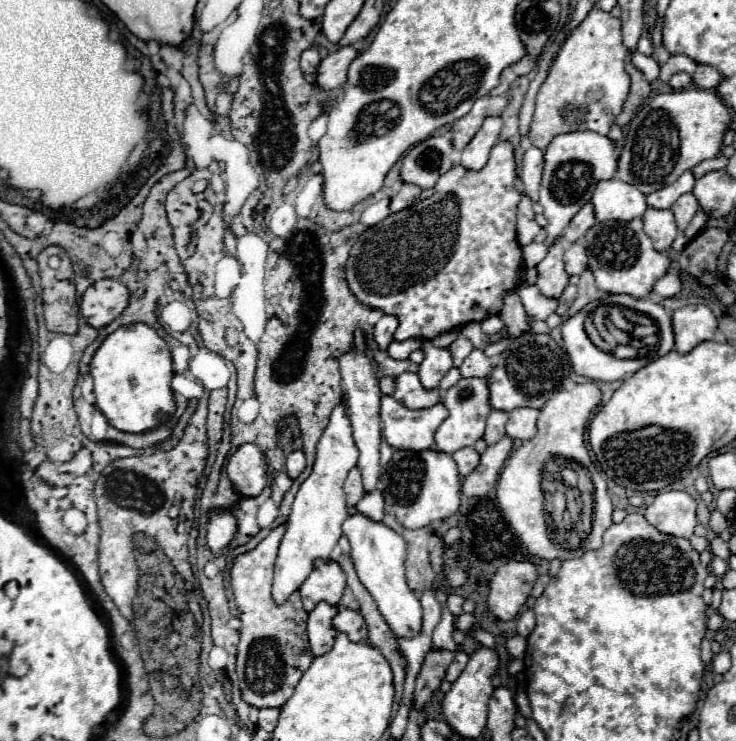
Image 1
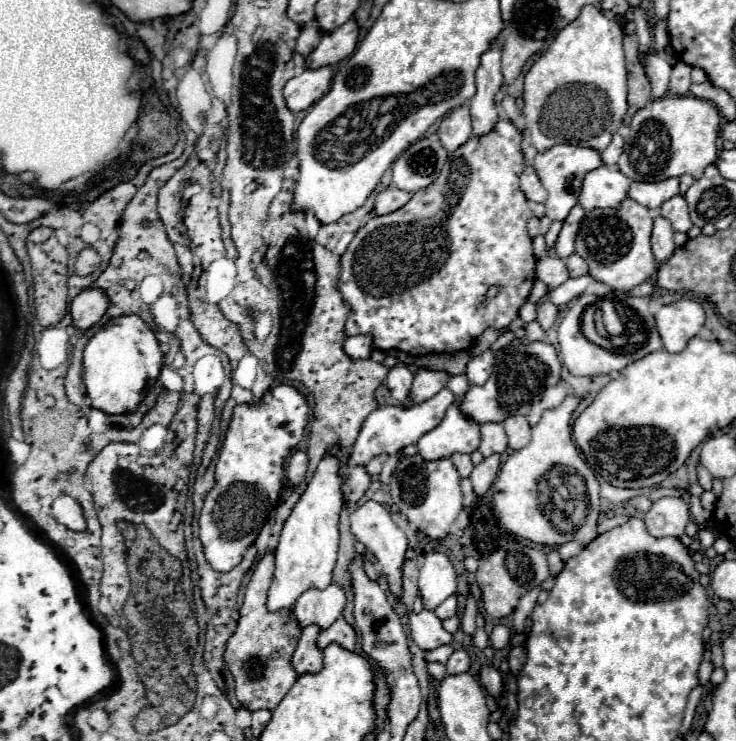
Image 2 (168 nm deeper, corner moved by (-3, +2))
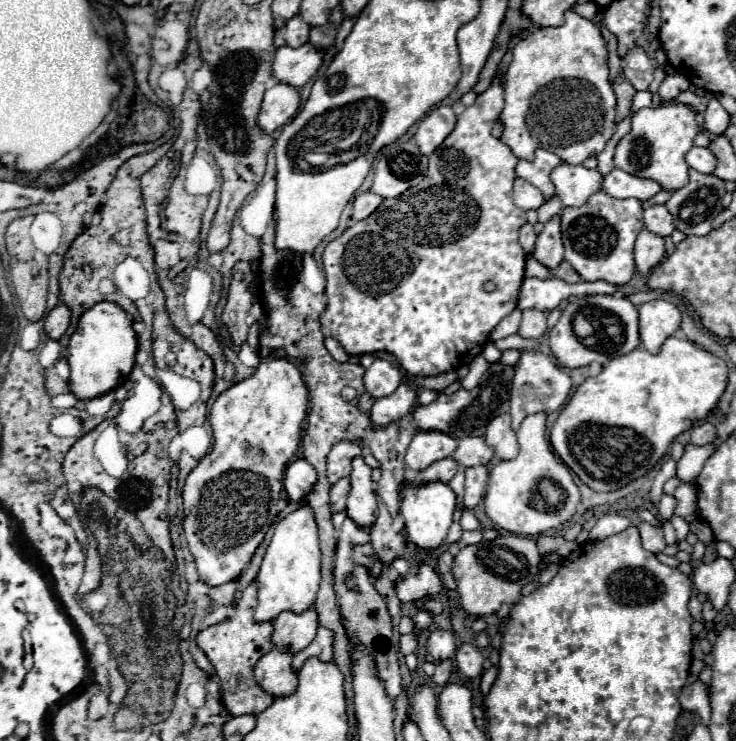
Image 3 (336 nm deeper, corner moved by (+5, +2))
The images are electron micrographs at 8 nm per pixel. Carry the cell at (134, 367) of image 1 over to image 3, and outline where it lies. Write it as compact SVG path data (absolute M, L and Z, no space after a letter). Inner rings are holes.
M100 301L92 305L78 319L76 331L70 335L66 349L66 361L70 365L70 391L78 399L94 399L108 393L118 385L120 373L130 373L136 361L138 339L132 329L132 319L128 313L110 301Z

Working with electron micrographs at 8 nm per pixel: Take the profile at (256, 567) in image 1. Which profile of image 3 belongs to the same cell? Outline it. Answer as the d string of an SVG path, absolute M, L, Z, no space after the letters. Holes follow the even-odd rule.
M256 583L248 585L240 597L240 603L236 607L236 615L228 621L222 621L218 625L206 627L196 635L198 647L206 653L210 663L216 669L216 675L220 677L222 685L222 703L228 709L230 715L258 715L266 707L272 705L272 695L264 693L262 687L254 681L254 665L256 661L272 651L272 623L256 623L252 619L252 613L256 609Z

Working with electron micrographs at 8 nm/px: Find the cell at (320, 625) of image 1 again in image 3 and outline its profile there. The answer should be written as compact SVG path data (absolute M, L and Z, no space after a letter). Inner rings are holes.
M272 649L254 667L254 679L272 697L288 697L298 687L298 677L292 671L292 655L286 649Z

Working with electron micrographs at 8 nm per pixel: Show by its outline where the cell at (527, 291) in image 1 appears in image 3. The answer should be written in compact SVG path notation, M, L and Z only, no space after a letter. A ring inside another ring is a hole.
M536 309L522 311L522 323L518 329L520 337L542 337L546 333L546 329L548 329L546 313L536 311Z

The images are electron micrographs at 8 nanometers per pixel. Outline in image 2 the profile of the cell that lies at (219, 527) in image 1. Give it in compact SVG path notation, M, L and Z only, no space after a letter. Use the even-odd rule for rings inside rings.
M290 385L270 389L262 401L238 405L230 429L218 453L216 487L206 495L200 513L200 541L204 555L216 571L234 569L246 547L258 537L268 521L268 511L280 501L284 489L284 461L304 435L308 423L308 403Z

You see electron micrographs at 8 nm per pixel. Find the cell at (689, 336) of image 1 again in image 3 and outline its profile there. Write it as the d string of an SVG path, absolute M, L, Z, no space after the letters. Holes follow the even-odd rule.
M664 299L648 301L638 307L638 333L646 351L658 353L662 343L680 327L682 315L676 305Z

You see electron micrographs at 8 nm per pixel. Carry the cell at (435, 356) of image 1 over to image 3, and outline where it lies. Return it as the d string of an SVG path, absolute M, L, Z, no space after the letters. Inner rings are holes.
M400 385L392 395L376 399L370 409L370 423L374 429L388 427L396 419L402 419L416 407L416 391L410 385Z

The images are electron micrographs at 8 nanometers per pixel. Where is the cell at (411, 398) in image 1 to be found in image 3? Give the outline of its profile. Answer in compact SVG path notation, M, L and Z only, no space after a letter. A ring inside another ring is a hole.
M376 359L364 373L364 387L374 397L392 395L400 385L400 371L384 359Z

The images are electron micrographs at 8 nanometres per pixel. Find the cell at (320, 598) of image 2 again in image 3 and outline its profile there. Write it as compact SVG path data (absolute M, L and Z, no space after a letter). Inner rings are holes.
M312 609L304 611L302 615L294 613L280 613L278 619L274 621L274 633L272 633L272 643L278 649L286 649L290 655L296 651L302 651L304 647L310 645L318 629L316 613Z

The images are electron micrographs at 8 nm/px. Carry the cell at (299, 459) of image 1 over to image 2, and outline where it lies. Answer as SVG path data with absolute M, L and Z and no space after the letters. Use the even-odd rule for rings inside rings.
M294 451L290 461L288 461L288 469L286 469L286 475L290 479L292 485L298 485L304 481L306 477L306 469L308 469L308 455L306 451Z

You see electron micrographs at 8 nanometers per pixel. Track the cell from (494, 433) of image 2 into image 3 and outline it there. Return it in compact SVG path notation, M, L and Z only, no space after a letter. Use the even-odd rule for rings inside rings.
M464 437L458 441L456 451L452 453L452 459L464 467L474 465L488 465L494 451L484 443L484 437Z

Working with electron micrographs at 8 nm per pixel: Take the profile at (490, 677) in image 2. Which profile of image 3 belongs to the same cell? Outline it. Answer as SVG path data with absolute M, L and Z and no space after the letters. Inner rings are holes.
M462 643L458 647L458 653L456 653L456 665L458 669L466 675L466 677L480 677L482 675L482 663L484 663L484 657L480 653L480 649L472 643Z

